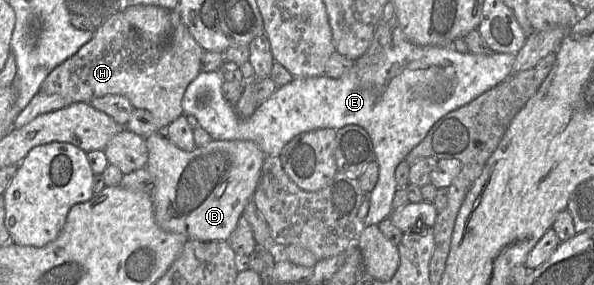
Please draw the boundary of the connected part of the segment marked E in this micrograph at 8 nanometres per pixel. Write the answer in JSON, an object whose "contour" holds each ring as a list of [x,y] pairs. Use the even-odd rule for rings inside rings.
{"contour":[[[397,26],[397,28],[392,29],[392,44],[390,48],[384,53],[382,58],[375,64],[371,65],[368,68],[358,68],[356,63],[354,66],[344,73],[339,78],[330,78],[326,75],[319,75],[313,77],[294,77],[289,83],[279,86],[274,93],[263,103],[259,104],[254,113],[248,118],[240,118],[235,111],[234,105],[223,97],[222,94],[222,83],[224,79],[218,72],[218,70],[212,71],[201,71],[187,86],[183,98],[182,98],[182,109],[183,114],[190,114],[196,117],[200,126],[205,129],[212,139],[214,140],[249,140],[256,143],[259,148],[264,152],[266,156],[280,155],[283,147],[295,136],[300,133],[312,131],[316,129],[322,128],[333,128],[340,129],[346,125],[354,124],[363,127],[371,137],[373,148],[374,148],[374,157],[379,166],[379,177],[378,181],[374,187],[374,189],[366,195],[368,198],[370,207],[366,218],[363,222],[360,222],[361,230],[369,225],[378,225],[382,220],[389,218],[392,213],[392,202],[394,195],[397,190],[397,183],[395,179],[395,170],[398,164],[403,161],[408,153],[417,146],[427,135],[428,131],[431,127],[444,115],[449,112],[464,106],[486,92],[487,90],[497,86],[499,83],[503,82],[509,75],[512,73],[512,69],[516,60],[516,54],[512,53],[497,53],[494,52],[490,55],[484,54],[474,54],[471,52],[460,53],[455,49],[451,49],[450,46],[420,46],[406,40],[403,32]]]}

